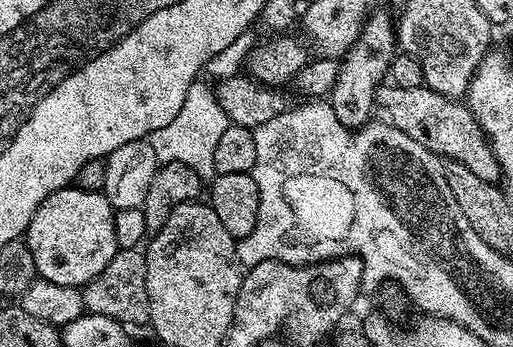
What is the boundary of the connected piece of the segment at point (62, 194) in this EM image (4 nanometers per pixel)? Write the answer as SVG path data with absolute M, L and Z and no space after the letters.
M69 186L52 192L34 210L34 218L30 218L30 226L26 233L26 243L30 254L34 254L34 266L39 279L46 282L58 282L58 286L80 288L92 281L95 276L106 270L106 262L114 258L117 252L114 238L114 218L116 209L110 206L103 192L91 192L75 186Z

